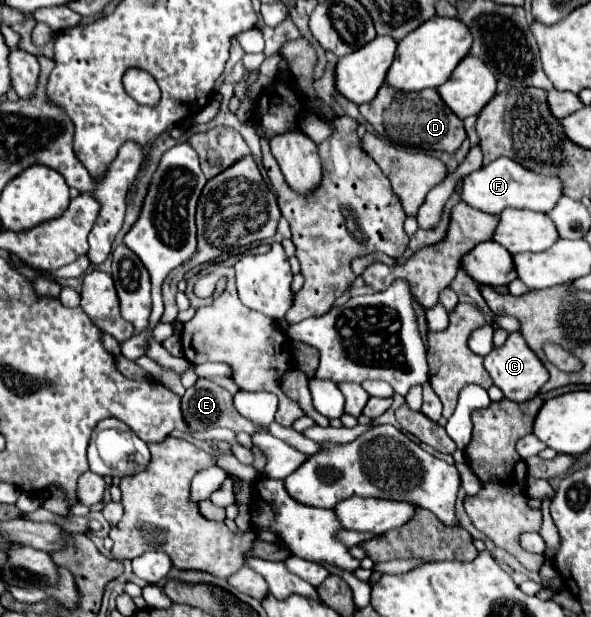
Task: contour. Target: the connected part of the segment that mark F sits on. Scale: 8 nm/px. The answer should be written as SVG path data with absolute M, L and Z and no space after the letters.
M499 157L499 159L491 161L489 165L467 175L461 183L459 197L461 197L461 201L469 203L471 207L487 211L487 213L501 213L505 207L531 209L531 211L545 213L545 211L553 209L557 199L561 197L561 181L555 177L537 175L507 157Z

